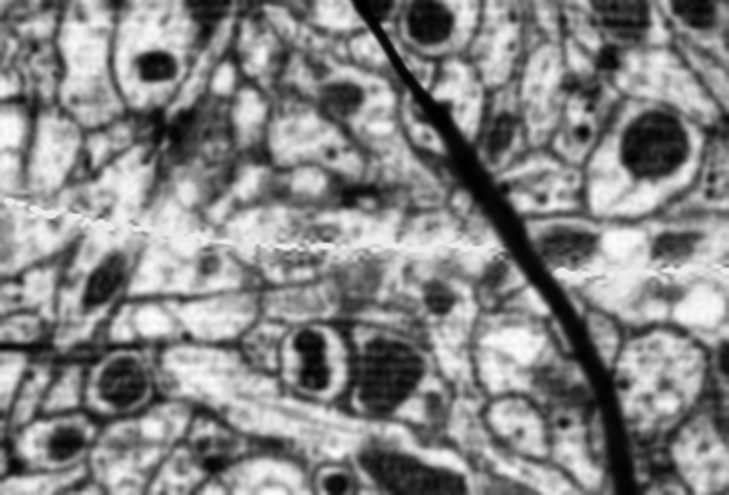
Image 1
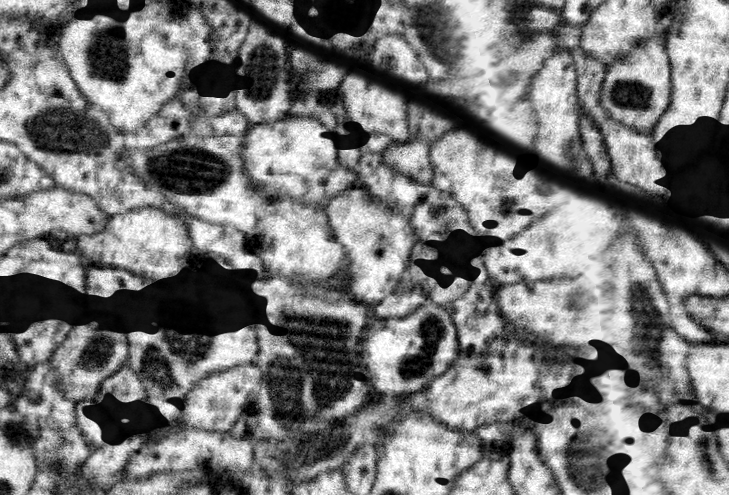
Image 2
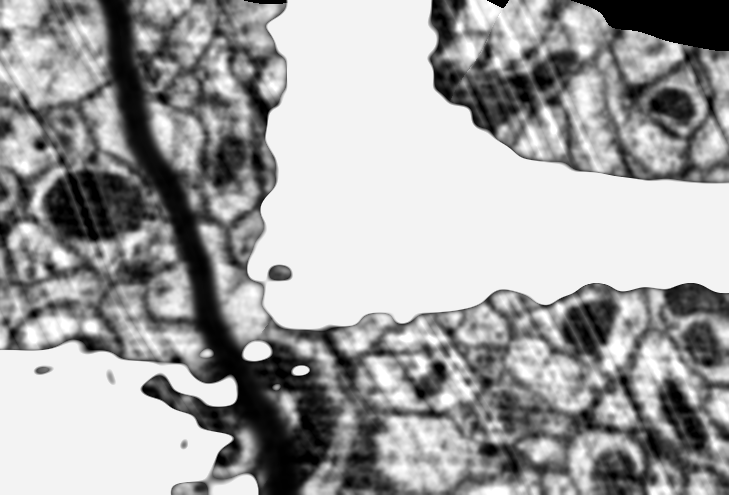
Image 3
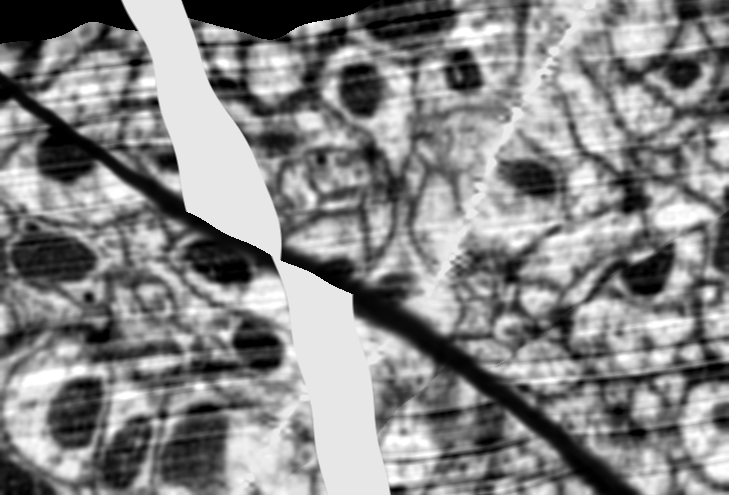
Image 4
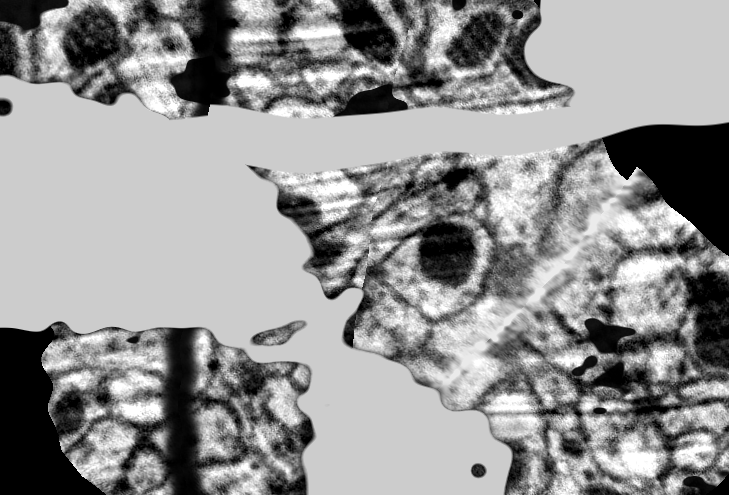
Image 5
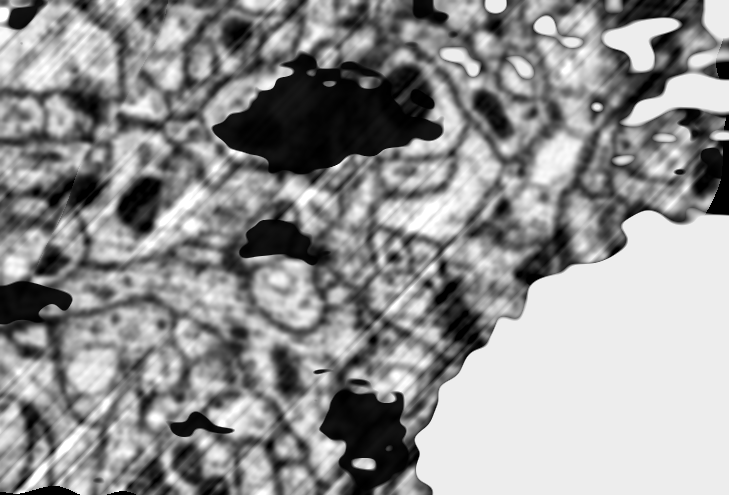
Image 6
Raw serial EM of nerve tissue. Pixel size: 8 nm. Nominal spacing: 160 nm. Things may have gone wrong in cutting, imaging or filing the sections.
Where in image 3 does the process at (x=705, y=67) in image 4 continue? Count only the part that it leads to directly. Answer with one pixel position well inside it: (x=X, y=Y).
(x=683, y=101)

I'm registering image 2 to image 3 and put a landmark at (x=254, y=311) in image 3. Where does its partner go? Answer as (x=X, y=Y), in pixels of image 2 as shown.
(x=296, y=221)

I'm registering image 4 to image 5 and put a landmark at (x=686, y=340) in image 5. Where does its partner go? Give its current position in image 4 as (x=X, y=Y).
(x=712, y=32)

